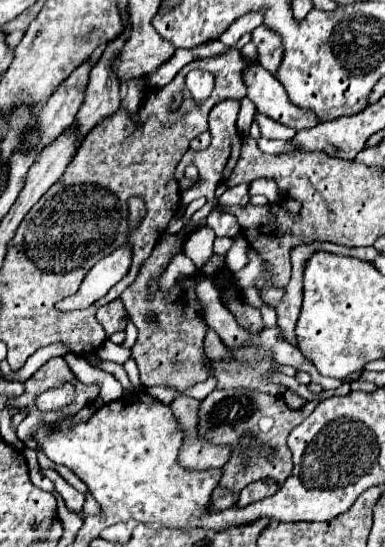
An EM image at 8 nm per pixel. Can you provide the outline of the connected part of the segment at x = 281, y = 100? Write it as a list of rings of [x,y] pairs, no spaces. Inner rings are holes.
[[[248,42],[242,50],[242,56],[248,60],[248,66],[242,72],[248,98],[256,104],[258,112],[270,116],[272,120],[290,126],[294,130],[314,128],[316,118],[314,114],[306,110],[298,110],[286,96],[284,86],[270,74],[266,68],[262,68],[254,58],[254,44]]]

